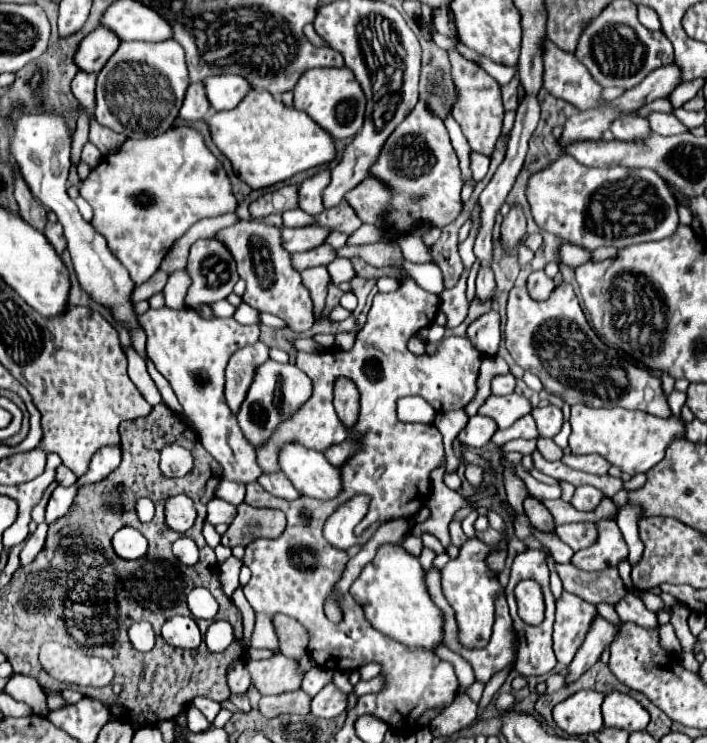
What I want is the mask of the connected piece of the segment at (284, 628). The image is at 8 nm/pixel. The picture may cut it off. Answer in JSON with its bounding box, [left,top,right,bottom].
[274,615,310,661]

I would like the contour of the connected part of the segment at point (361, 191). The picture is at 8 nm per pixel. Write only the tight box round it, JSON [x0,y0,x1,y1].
[344,177,390,225]

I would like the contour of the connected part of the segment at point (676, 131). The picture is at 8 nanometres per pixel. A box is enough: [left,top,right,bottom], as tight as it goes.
[648,113,688,135]

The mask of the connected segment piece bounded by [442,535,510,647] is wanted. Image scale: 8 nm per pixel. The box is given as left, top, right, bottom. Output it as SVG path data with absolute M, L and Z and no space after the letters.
M502 535L502 541L496 545L486 545L480 539L468 539L456 559L450 559L442 569L442 589L446 599L456 611L460 627L460 643L464 647L486 647L492 635L494 625L494 601L504 593L504 587L498 581L496 571L486 563L486 557L494 551L508 551L508 535Z

